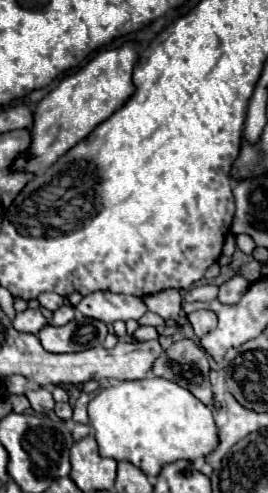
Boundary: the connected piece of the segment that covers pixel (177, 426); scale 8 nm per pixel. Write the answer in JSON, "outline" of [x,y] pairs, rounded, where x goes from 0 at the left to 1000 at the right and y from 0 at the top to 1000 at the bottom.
{"outline":[[[597,765],[455,773],[448,781],[381,789],[336,813],[328,842],[358,874],[373,923],[485,935],[552,968],[590,968],[612,943],[664,931],[731,935],[739,927],[769,927],[821,899],[791,830],[701,789]]]}

